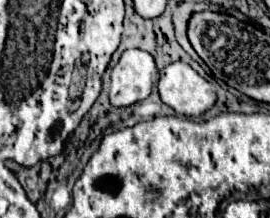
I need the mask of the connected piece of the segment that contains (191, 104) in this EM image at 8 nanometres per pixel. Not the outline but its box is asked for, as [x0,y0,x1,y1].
[159,63,217,117]

